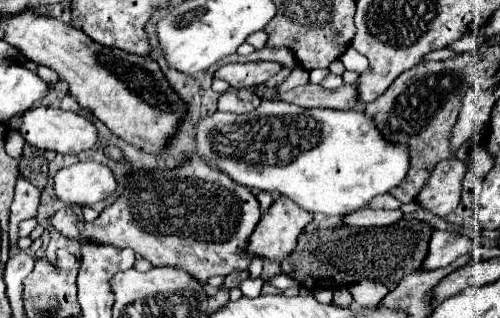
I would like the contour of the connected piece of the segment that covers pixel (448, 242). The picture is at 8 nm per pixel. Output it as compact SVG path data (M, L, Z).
M435 231L431 235L427 257L421 263L421 271L447 267L449 263L453 263L457 257L469 253L471 249L473 249L473 241L469 237L449 233L449 231Z

